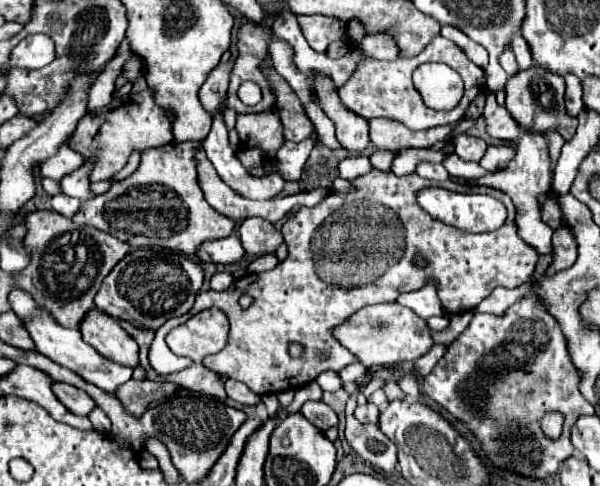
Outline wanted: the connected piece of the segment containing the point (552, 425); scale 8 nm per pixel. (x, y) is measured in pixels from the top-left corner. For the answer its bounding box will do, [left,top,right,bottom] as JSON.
[542,412,562,439]

